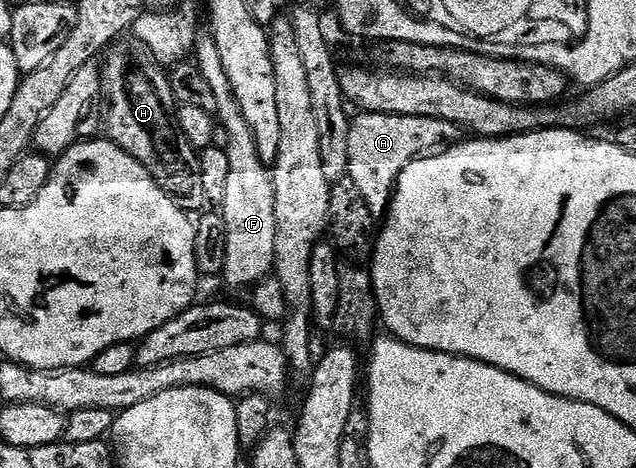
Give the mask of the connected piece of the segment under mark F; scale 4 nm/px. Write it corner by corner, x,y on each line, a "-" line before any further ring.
206,32
194,44
193,61
204,75
204,81
212,88
216,96
216,122
226,133
224,149
228,156
228,181
220,203
220,213
226,225
226,255
221,277
226,278
230,286
252,288
264,278
271,277
276,252
276,196
272,170
267,163
260,160
256,152
256,140
236,96
232,84
228,84
228,72
220,61
220,48
216,48
213,33

